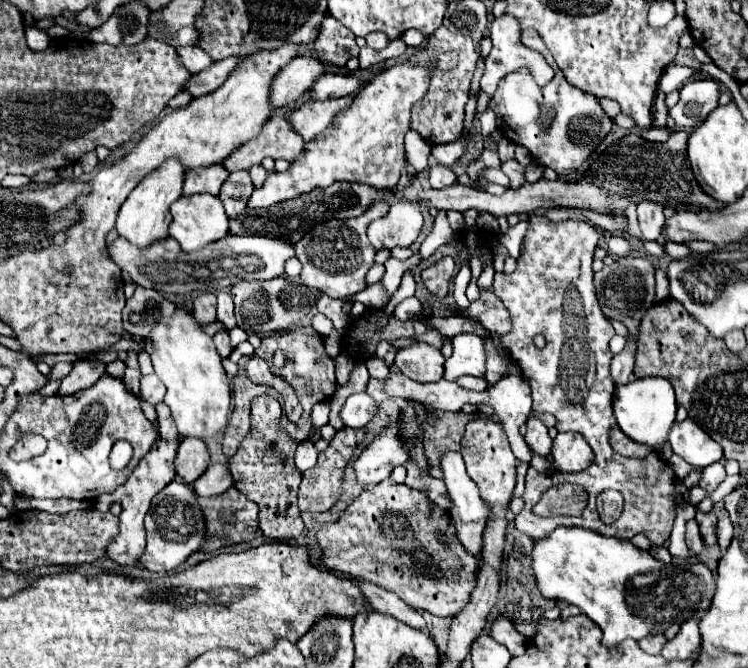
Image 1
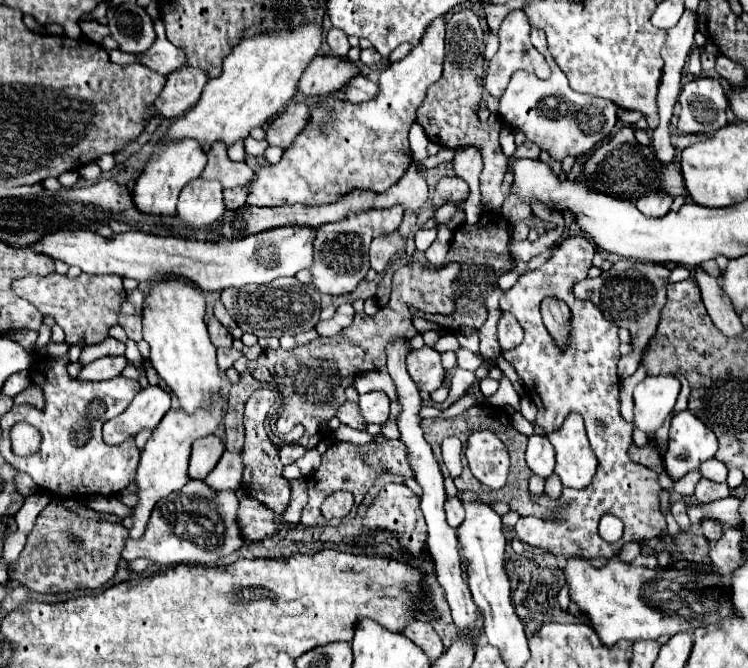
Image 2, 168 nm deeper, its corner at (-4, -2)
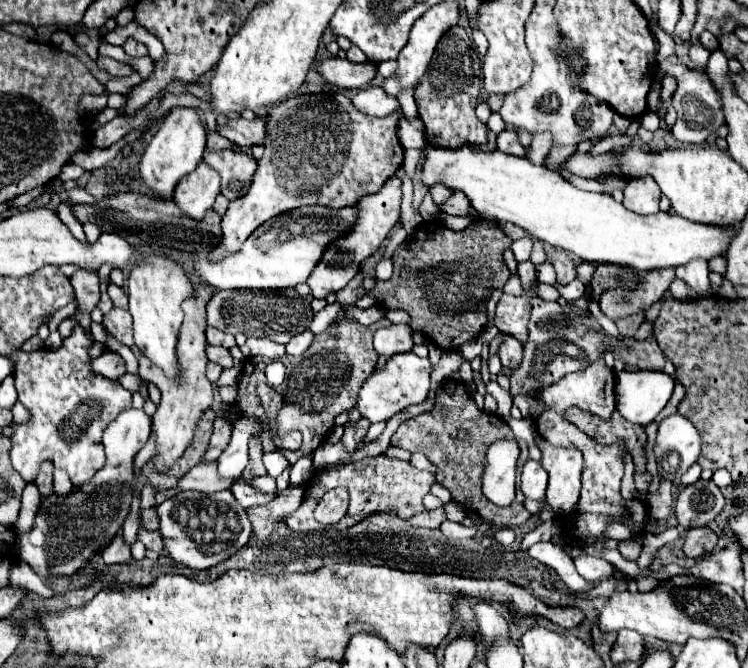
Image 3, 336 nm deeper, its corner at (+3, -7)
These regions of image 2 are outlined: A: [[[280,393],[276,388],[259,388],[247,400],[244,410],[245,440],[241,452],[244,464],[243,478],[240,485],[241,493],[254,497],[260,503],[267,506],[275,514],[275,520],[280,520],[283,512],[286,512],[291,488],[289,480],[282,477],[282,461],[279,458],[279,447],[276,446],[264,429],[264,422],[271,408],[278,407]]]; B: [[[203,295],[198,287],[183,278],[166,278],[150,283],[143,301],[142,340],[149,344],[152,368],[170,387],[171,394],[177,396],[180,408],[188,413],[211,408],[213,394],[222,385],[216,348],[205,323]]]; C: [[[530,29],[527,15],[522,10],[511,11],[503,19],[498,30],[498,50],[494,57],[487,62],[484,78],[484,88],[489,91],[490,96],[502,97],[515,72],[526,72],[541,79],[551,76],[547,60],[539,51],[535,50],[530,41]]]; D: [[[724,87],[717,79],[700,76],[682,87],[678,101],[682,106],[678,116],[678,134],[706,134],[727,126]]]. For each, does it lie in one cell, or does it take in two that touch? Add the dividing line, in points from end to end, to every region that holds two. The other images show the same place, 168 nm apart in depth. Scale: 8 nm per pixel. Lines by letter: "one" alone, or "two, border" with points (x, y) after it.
A: one
B: one
C: one
D: one

